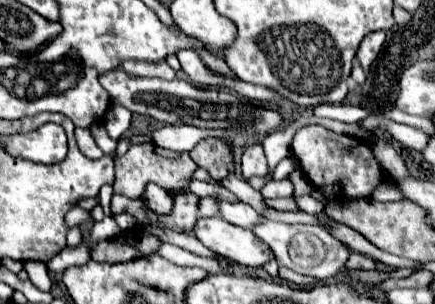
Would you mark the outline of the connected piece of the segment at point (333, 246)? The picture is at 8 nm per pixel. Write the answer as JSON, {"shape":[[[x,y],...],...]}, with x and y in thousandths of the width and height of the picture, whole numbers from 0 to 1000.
{"shape":[[[600,727],[582,747],[582,766],[623,813],[632,852],[646,872],[724,918],[770,911],[775,891],[793,878],[793,859],[802,845],[802,819],[784,793],[761,780],[747,753],[720,740],[655,740],[632,727]]]}

